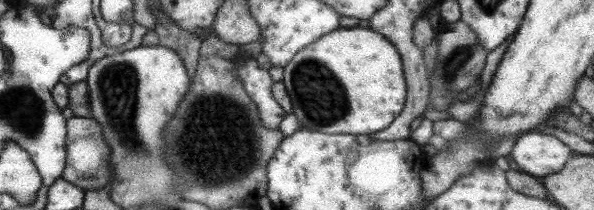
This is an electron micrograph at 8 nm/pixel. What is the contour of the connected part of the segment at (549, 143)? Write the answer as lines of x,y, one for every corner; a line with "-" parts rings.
529,131
518,137
509,155
519,171
542,178
564,170
575,153
553,135

